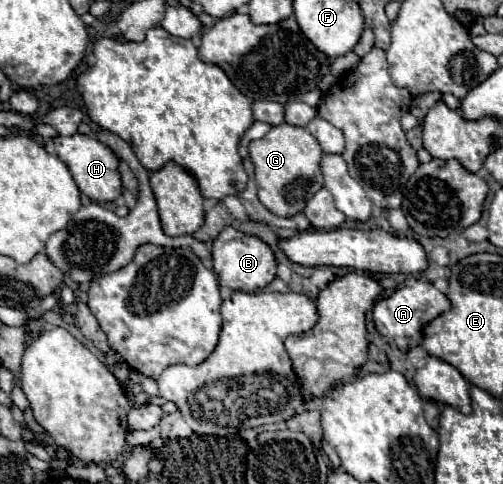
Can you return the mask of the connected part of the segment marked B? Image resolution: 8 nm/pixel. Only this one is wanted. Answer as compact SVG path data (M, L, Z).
M225 227L213 241L213 271L219 277L221 287L237 291L265 289L277 275L277 261L273 251L257 237L245 235L233 227Z

